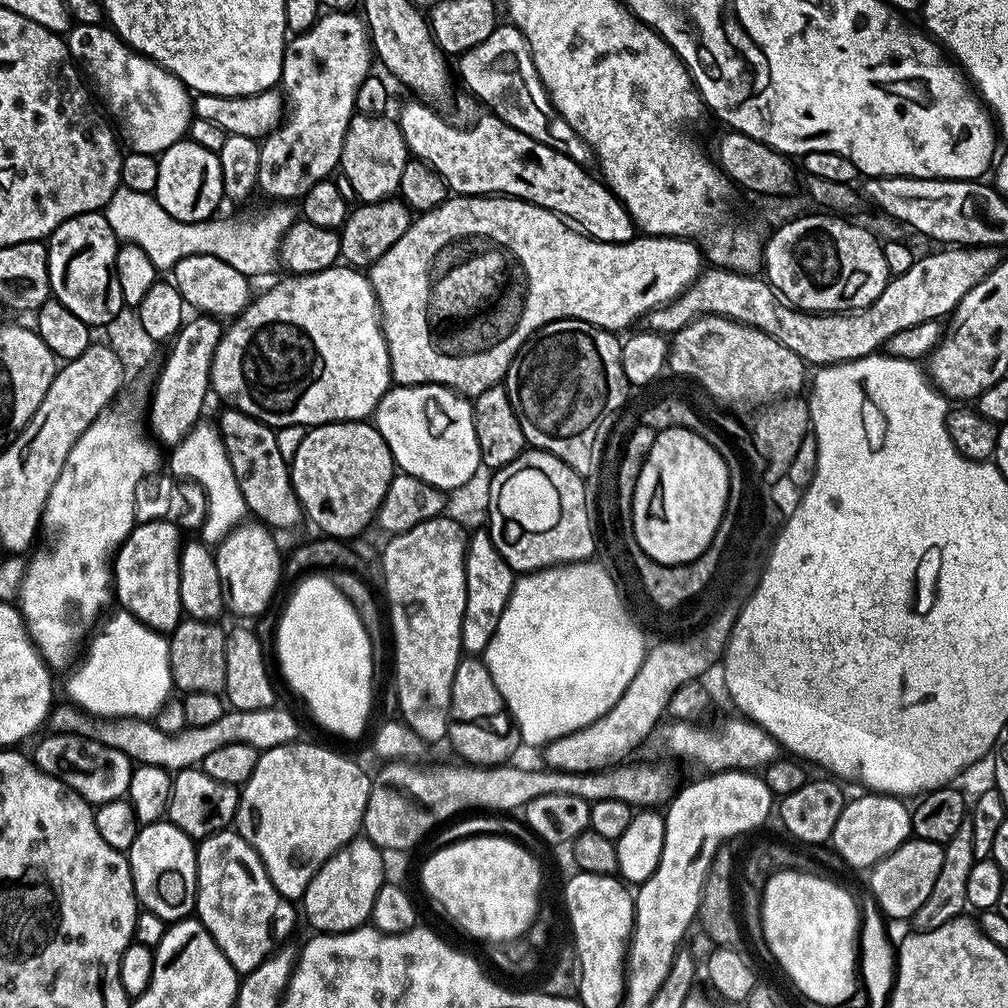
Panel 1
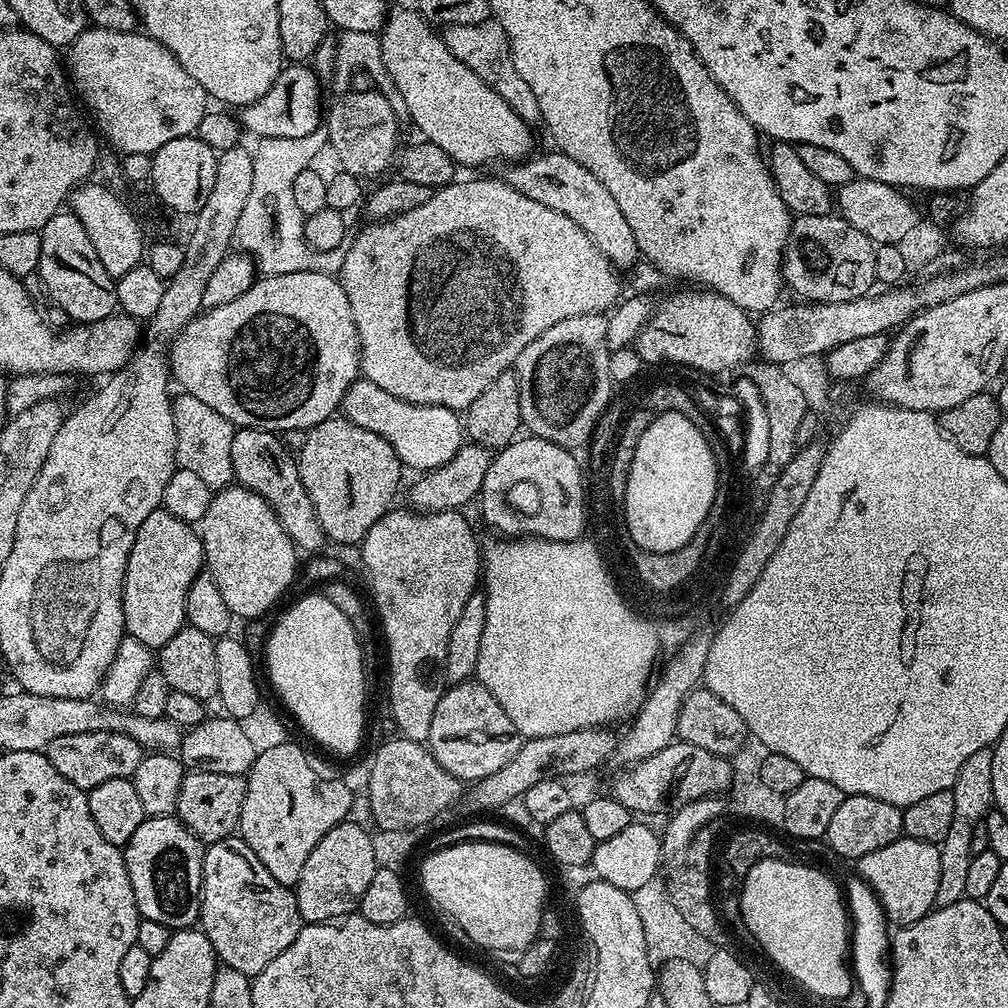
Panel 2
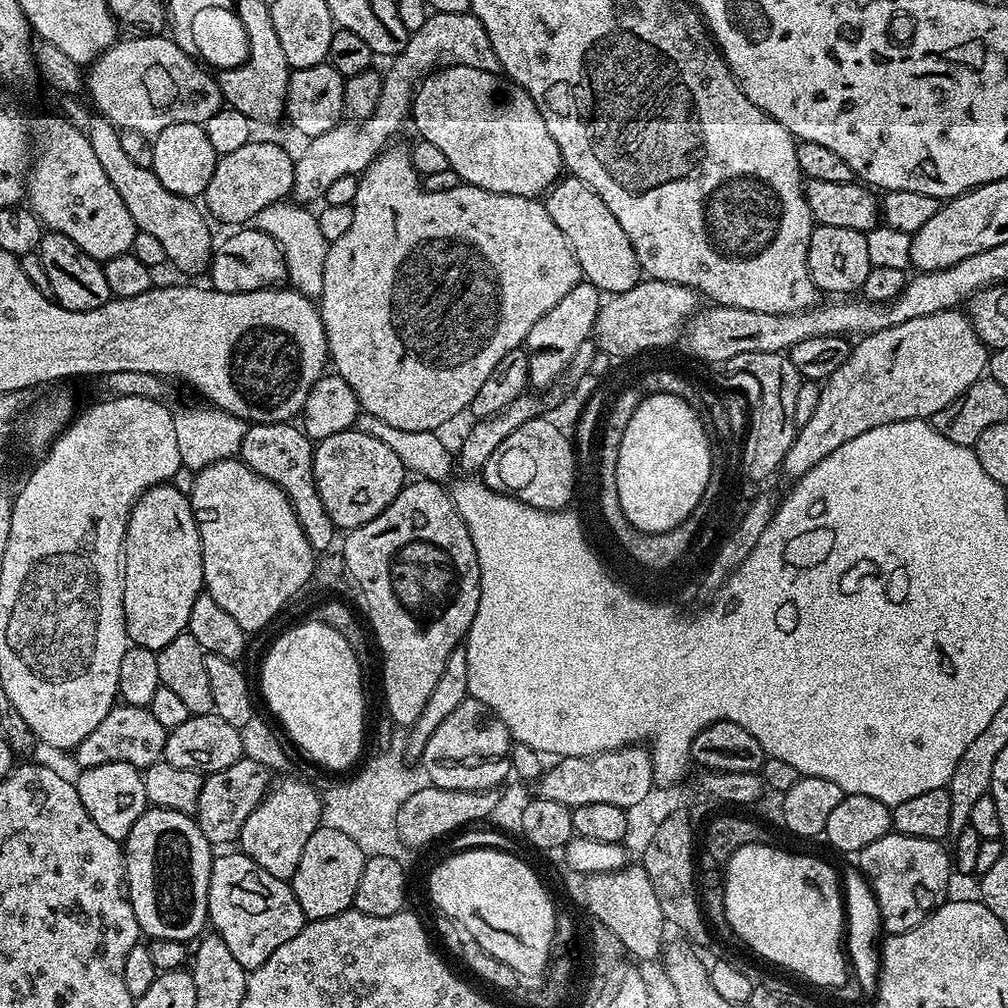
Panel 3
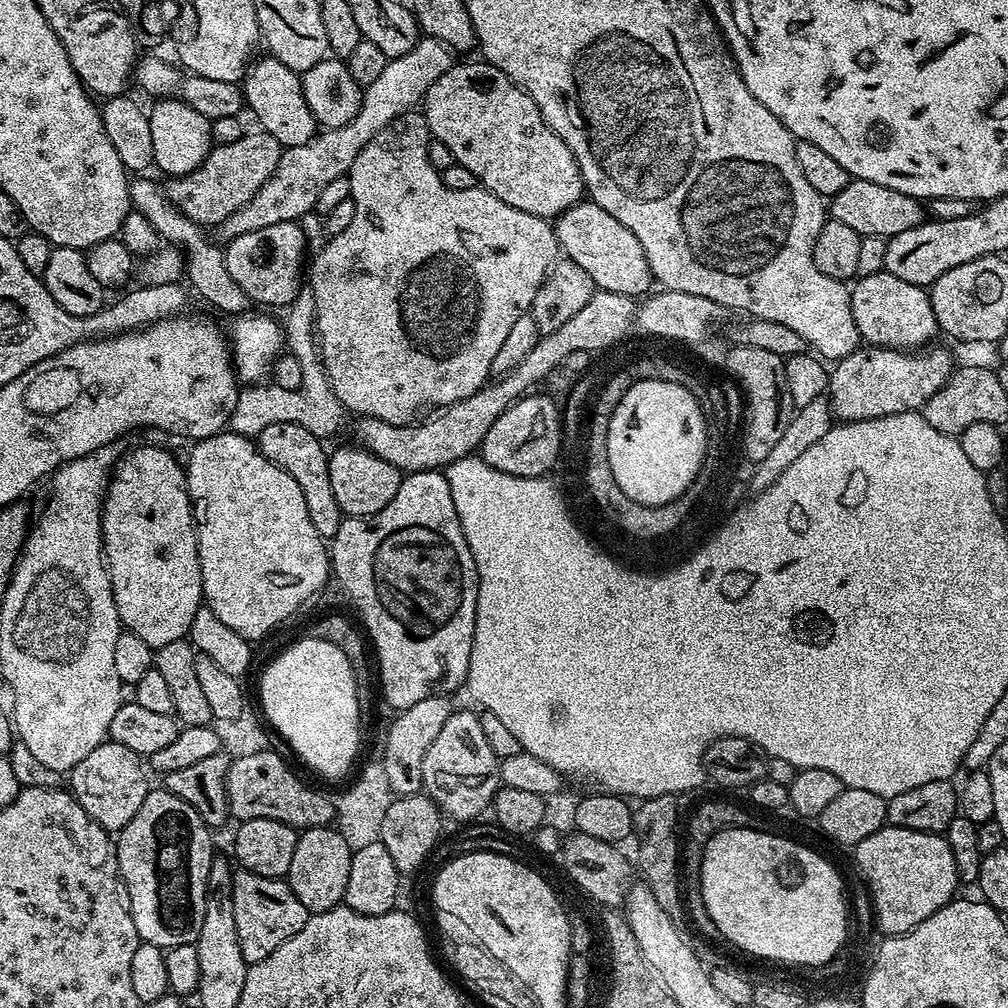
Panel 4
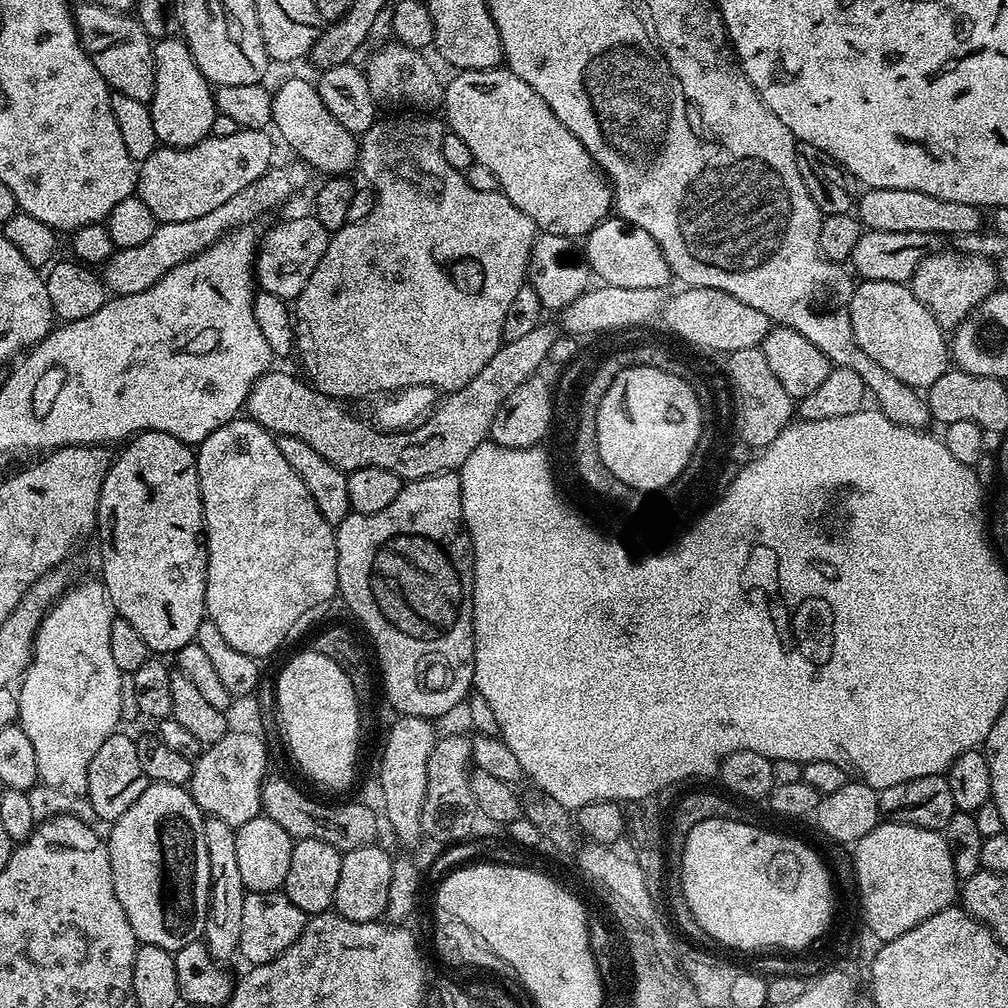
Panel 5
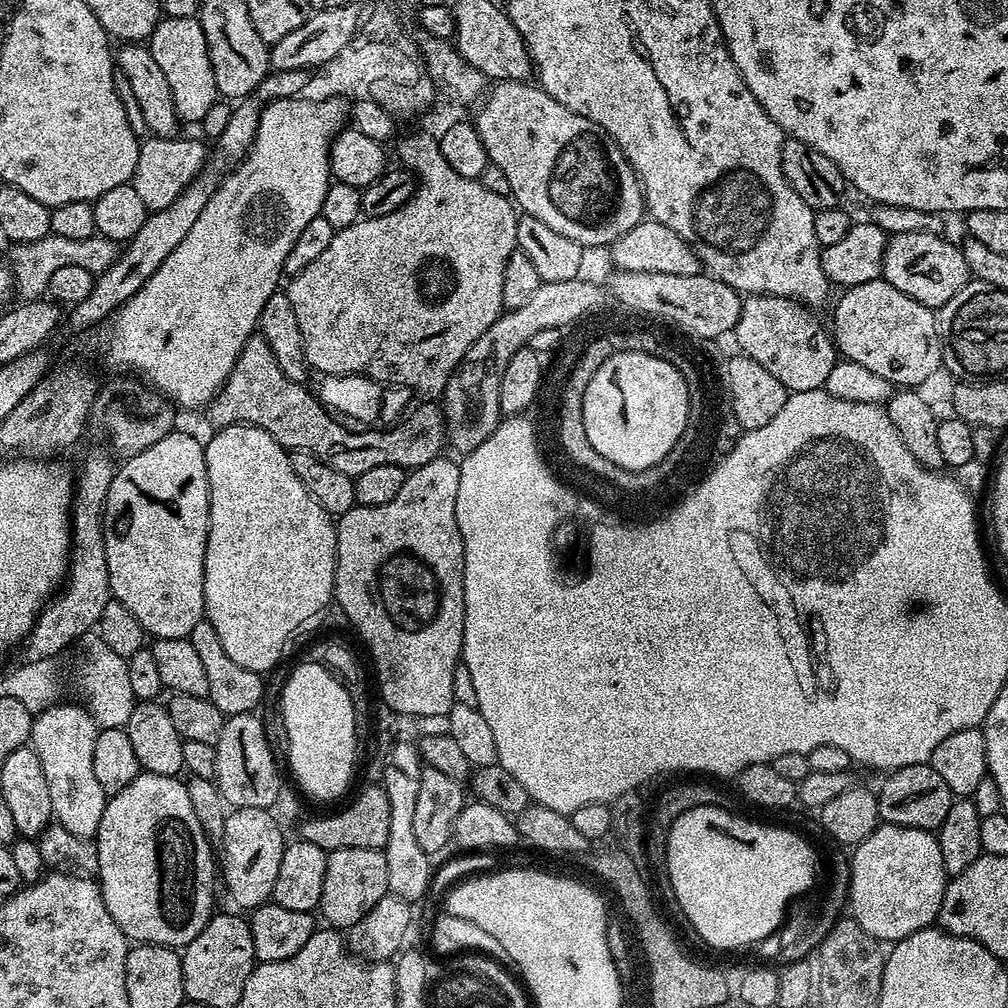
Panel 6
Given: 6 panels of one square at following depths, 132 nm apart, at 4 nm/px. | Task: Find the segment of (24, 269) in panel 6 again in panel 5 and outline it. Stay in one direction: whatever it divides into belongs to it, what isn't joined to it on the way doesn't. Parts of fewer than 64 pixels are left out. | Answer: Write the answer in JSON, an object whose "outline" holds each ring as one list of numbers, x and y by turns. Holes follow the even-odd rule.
{"outline":[[303,163,284,164,281,168,269,167,246,190,238,190,234,198,222,202,210,214,202,214,202,218,190,218,190,222,157,223,154,234,142,242,142,246,116,248,109,260,102,265,102,279,109,293,125,296,126,294,142,294,142,290,150,290,158,278,162,278,174,266,194,258,202,250,209,248,216,240,228,235,233,228,251,225,258,216,270,208,284,204,295,192,300,192,308,184,309,169]]}

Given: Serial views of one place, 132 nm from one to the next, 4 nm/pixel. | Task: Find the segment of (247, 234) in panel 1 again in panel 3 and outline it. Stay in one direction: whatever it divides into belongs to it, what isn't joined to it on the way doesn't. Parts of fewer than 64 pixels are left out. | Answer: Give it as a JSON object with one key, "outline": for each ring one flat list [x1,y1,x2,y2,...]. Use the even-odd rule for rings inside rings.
{"outline":[[296,202,288,203,263,205,257,216,255,213,254,224,278,242,288,271,287,283,303,296,319,298,322,294,322,273,326,271,326,254,330,242,322,235,316,212,311,207,301,206]]}

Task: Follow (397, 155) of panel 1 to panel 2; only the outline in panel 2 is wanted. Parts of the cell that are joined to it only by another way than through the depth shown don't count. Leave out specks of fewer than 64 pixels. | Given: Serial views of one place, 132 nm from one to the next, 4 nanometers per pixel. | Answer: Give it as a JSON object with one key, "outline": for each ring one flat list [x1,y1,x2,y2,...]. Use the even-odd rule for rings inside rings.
{"outline":[[375,88,370,91,347,91,330,108,324,120,326,140,339,162,338,166,359,178,374,176,395,157,400,123,388,100]]}

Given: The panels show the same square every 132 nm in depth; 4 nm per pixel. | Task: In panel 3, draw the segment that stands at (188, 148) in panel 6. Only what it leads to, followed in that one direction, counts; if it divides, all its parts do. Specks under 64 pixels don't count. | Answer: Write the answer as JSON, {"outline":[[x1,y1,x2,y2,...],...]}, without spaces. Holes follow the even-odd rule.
{"outline":[[256,142,251,145,251,148,242,146,217,159,216,169,210,178,210,186,206,186,202,197,203,207,213,221,221,220,224,224,236,224,232,226,247,225,250,220,248,176,252,179,252,196,257,200,257,205,278,204,292,191,295,169,296,162,293,153,288,153,280,144]]}

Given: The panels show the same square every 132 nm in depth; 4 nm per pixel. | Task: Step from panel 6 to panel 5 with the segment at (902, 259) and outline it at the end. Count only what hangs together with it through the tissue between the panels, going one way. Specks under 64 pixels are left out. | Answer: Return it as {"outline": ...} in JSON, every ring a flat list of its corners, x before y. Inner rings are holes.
{"outline":[[941,250,931,253,914,270,910,287,914,298,934,314,945,330,954,330,991,292,997,291,996,265,991,259,971,256,957,250]]}

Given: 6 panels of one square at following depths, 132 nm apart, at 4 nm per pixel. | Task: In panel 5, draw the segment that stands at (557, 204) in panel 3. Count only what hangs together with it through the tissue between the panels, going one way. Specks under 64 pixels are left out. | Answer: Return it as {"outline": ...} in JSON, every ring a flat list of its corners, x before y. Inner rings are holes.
{"outline":[[609,218,594,226,594,230,583,237,582,255,591,275,595,279,597,276,601,285,622,286,622,290,664,290,674,280,658,242,654,242,646,230,619,218]]}

